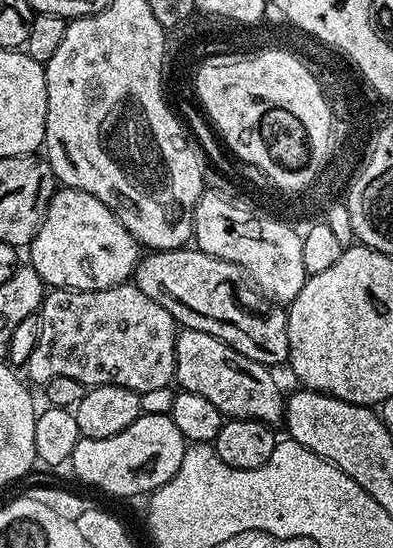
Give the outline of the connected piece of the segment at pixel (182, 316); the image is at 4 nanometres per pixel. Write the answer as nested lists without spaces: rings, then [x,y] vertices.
[[[196,248],[179,250],[155,250],[138,257],[137,266],[133,269],[132,285],[143,292],[155,304],[167,308],[176,320],[178,327],[195,332],[207,332],[207,336],[215,336],[215,340],[223,340],[235,352],[243,352],[247,360],[255,360],[270,368],[284,367],[289,361],[289,345],[287,344],[287,313],[278,303],[269,301],[260,290],[254,288],[245,271],[233,262],[219,260],[207,252]]]

